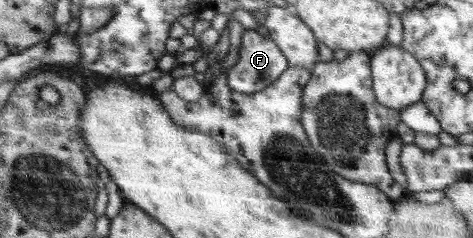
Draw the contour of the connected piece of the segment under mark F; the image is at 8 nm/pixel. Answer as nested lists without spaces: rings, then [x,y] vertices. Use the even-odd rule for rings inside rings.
[[[246,29],[240,40],[238,62],[228,69],[228,85],[244,94],[252,94],[264,90],[275,82],[289,67],[286,55],[269,37],[260,35],[257,29]]]

